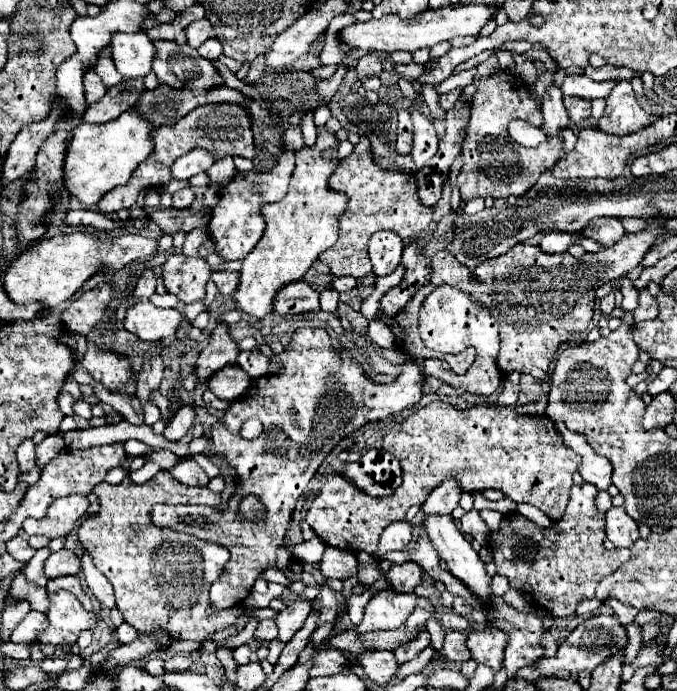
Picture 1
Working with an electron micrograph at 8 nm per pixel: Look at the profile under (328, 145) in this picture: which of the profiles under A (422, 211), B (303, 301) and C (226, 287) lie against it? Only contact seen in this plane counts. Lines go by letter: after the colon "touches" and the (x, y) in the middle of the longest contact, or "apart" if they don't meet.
A: touches (343, 211)
B: touches (278, 291)
C: touches (238, 284)

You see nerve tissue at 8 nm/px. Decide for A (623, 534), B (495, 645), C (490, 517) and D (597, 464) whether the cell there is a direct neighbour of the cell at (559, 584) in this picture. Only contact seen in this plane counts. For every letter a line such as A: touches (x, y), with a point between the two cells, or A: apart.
A: touches (604, 525)
B: apart
C: touches (498, 526)
D: touches (592, 484)

